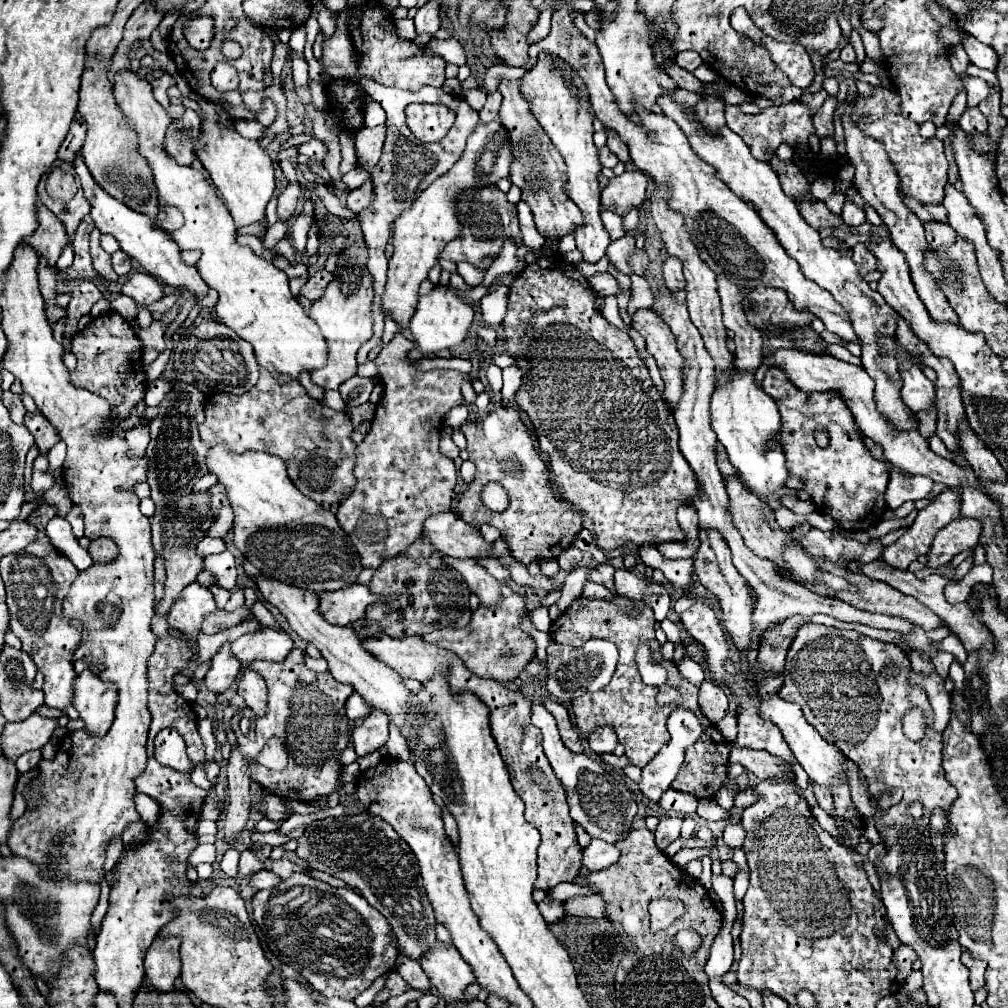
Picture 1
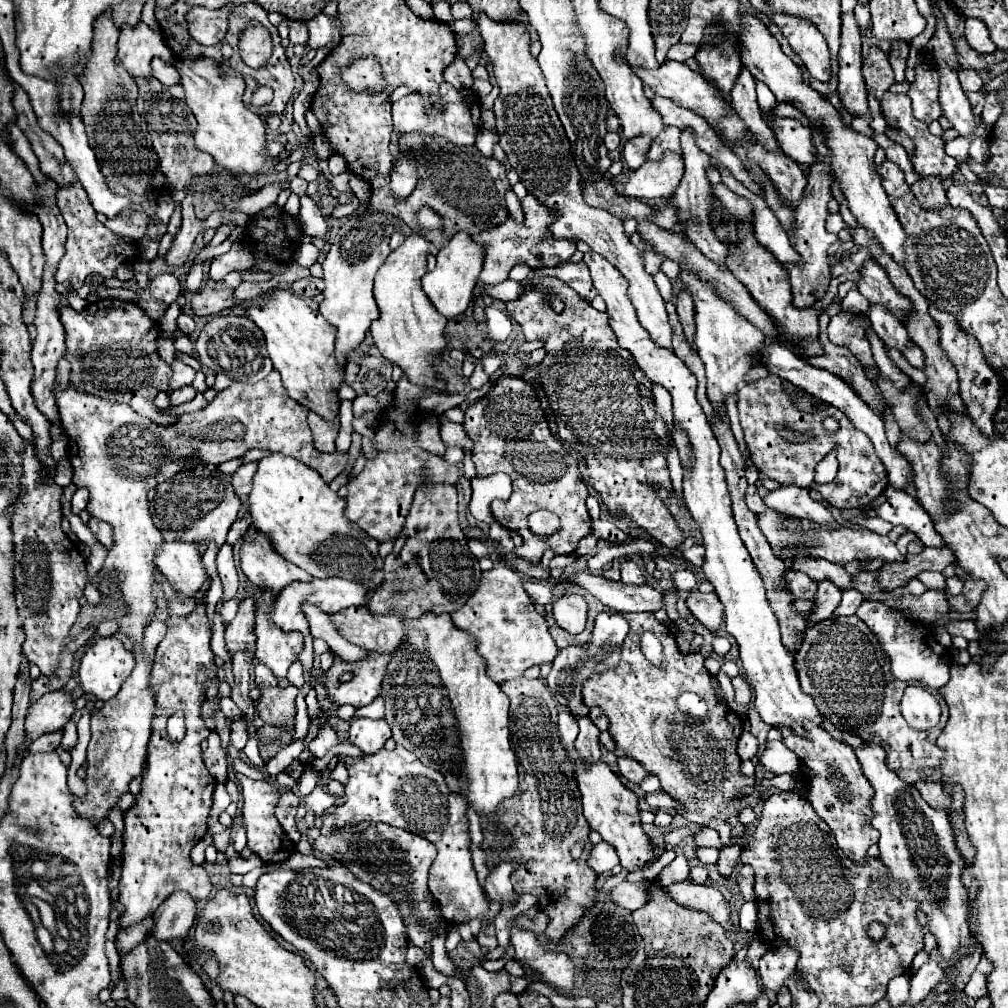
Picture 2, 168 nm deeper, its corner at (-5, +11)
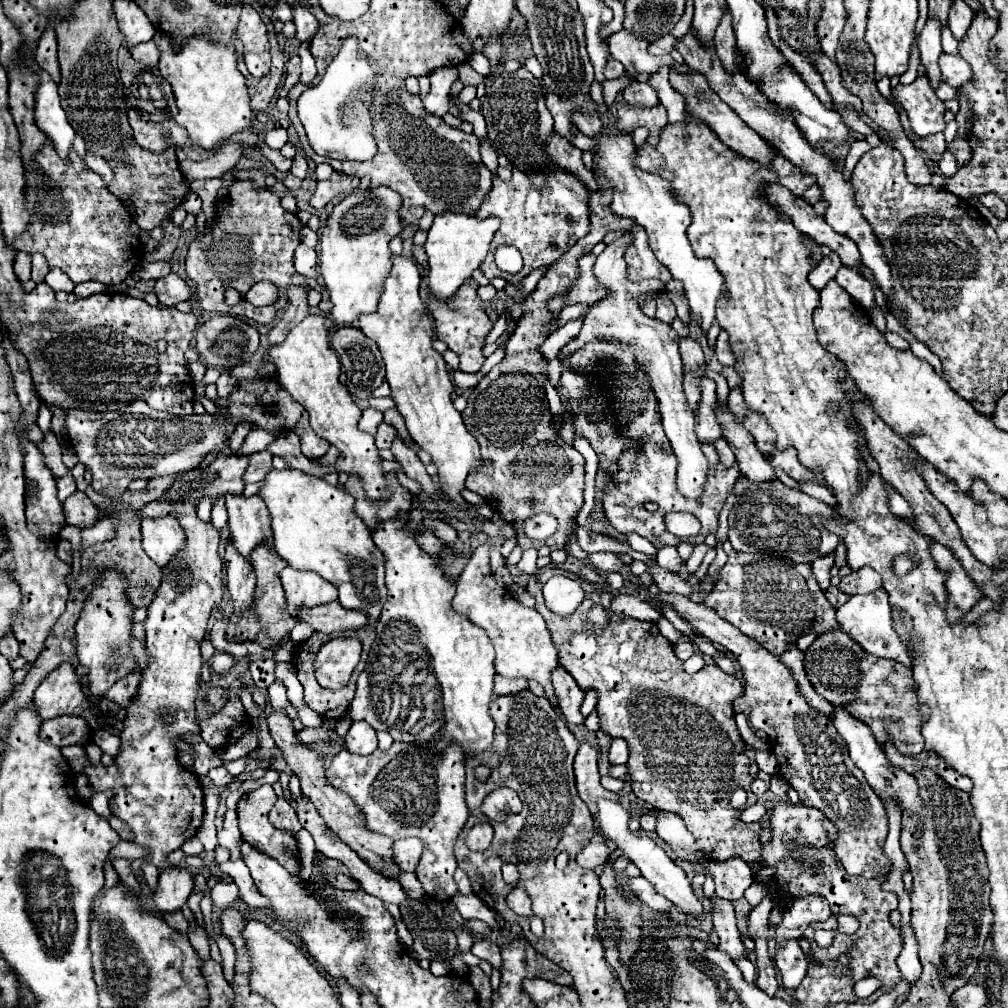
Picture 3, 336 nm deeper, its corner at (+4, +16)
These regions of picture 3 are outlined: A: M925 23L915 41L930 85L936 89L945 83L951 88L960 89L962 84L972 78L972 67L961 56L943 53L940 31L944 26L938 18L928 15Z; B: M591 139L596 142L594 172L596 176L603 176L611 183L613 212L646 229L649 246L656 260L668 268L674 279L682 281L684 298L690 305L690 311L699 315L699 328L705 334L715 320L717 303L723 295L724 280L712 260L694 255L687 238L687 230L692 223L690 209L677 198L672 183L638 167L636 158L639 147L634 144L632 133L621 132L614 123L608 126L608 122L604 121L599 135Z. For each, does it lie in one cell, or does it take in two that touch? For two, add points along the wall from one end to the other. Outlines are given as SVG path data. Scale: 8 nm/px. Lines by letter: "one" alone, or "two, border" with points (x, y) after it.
A: two, border (942, 52), (937, 61), (939, 77), (942, 82)
B: one

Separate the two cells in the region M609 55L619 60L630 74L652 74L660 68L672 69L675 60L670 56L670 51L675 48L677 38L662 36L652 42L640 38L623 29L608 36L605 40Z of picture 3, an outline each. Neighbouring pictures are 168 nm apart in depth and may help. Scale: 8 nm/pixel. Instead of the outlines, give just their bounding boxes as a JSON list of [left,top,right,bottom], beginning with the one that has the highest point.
[[605,29,675,74],[648,36,677,57]]

